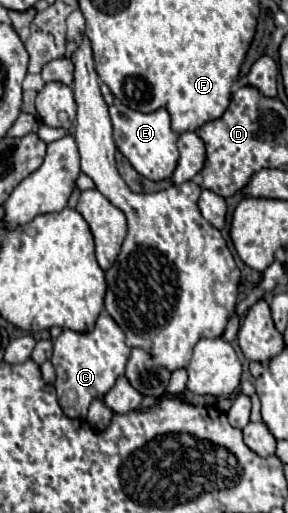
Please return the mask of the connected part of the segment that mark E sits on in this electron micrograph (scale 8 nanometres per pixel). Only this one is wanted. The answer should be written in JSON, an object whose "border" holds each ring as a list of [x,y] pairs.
{"border":[[[115,101],[109,107],[111,123],[113,123],[113,139],[119,147],[119,151],[129,159],[129,163],[147,179],[151,181],[163,181],[169,179],[175,171],[179,151],[177,151],[177,135],[171,131],[169,113],[165,109],[159,109],[155,113],[139,113],[129,109],[127,105]]]}

